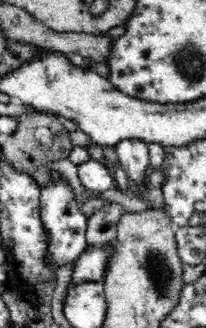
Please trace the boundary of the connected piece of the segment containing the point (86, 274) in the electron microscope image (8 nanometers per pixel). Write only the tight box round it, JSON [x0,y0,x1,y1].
[69,242,114,286]

